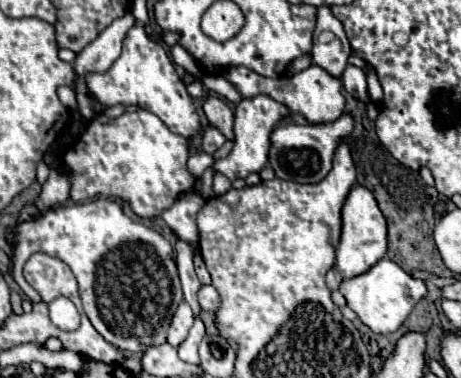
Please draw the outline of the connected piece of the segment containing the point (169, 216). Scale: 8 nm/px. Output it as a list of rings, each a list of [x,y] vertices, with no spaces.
[[[192,191],[182,193],[174,205],[162,213],[162,219],[166,225],[180,237],[190,243],[198,243],[198,227],[196,227],[196,217],[198,211],[204,207],[204,199]]]

